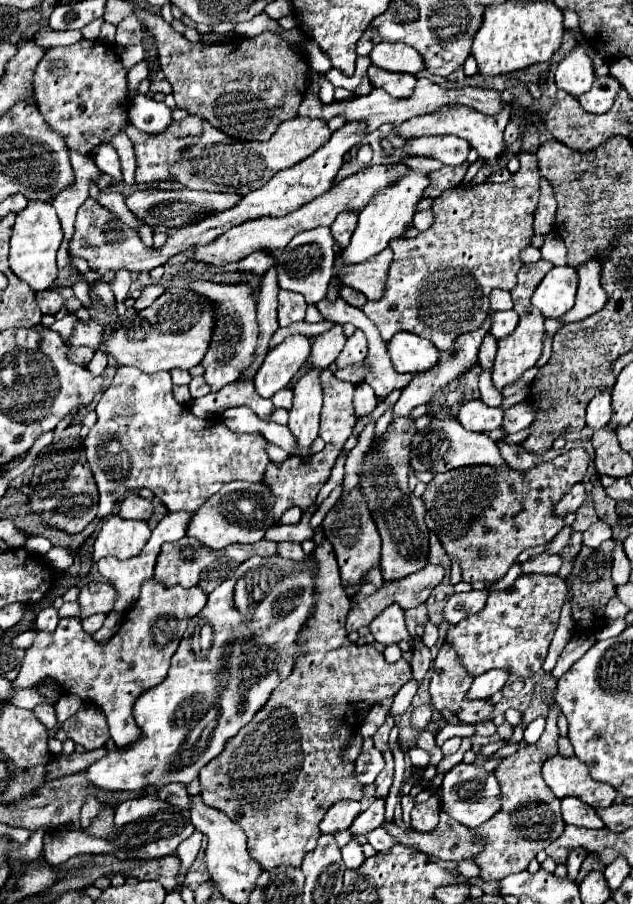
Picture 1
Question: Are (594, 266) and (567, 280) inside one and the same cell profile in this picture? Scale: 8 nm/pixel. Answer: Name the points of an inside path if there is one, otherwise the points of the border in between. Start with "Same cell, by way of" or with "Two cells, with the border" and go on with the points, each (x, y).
Two cells, with the border (557, 318), (561, 317), (563, 314), (566, 314), (575, 305), (575, 296), (579, 285), (579, 277), (576, 268)

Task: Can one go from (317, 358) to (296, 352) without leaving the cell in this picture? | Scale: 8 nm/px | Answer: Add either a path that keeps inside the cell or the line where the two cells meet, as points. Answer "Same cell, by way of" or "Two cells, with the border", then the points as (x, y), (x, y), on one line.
Two cells, with the border (288, 386), (300, 370), (300, 367), (308, 360), (311, 353), (312, 339)

